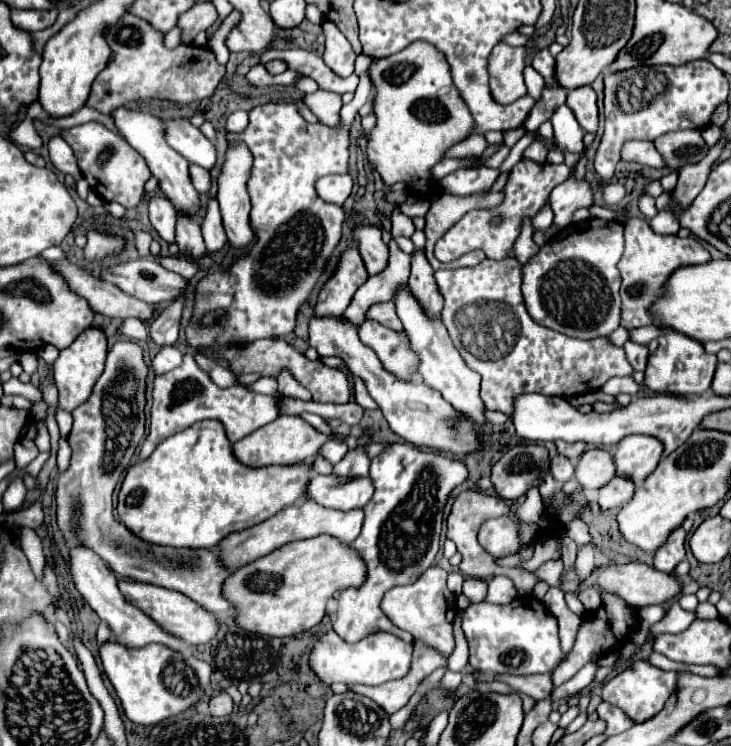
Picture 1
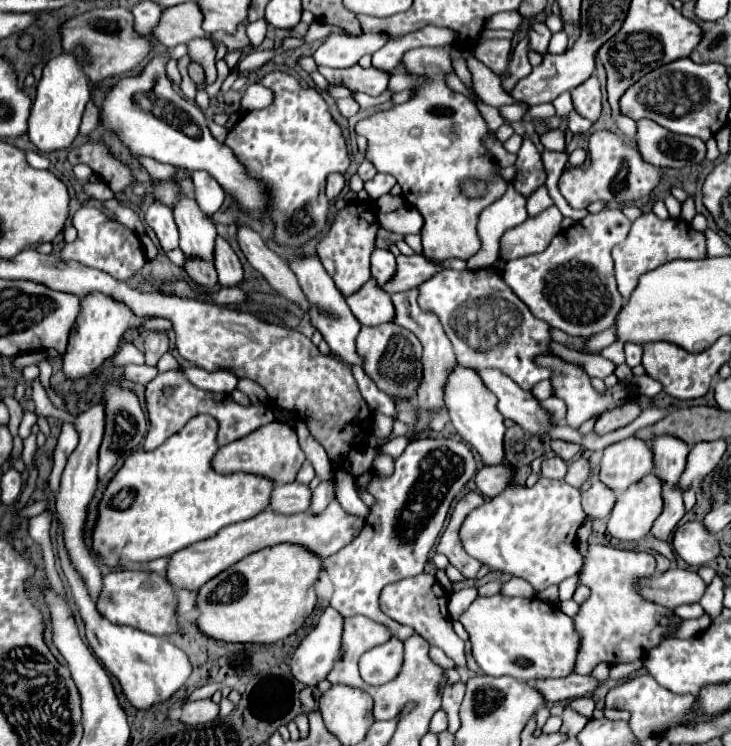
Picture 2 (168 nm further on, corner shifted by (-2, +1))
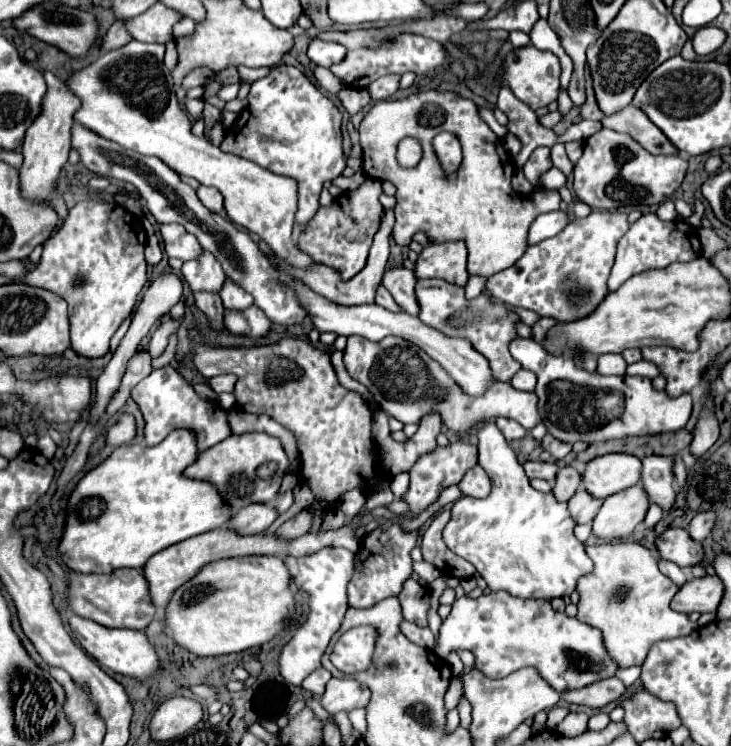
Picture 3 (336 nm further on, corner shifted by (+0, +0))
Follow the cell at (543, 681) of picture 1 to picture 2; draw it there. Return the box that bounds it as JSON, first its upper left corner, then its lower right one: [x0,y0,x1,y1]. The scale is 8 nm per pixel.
[534,675,604,703]

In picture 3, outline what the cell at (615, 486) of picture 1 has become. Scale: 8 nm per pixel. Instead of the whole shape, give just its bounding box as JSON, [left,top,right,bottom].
[568,488,602,524]

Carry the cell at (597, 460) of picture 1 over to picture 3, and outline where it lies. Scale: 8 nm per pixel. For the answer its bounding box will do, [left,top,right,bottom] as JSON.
[552,466,582,502]

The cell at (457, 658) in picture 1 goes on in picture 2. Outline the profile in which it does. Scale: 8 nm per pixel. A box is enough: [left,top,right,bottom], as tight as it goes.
[448,585,478,619]

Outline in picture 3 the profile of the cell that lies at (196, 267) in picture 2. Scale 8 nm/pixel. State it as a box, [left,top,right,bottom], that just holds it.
[194,292,224,328]

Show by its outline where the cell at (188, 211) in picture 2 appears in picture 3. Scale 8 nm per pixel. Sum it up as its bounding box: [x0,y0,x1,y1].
[182,250,226,292]

